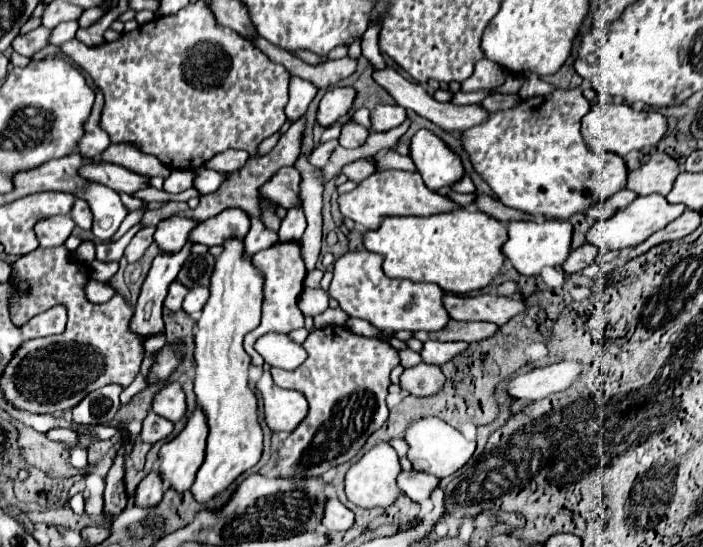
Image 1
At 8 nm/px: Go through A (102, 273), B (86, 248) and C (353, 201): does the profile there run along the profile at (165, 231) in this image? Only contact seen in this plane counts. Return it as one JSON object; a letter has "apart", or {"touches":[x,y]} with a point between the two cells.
{"A":"apart","B":"apart","C":"apart"}

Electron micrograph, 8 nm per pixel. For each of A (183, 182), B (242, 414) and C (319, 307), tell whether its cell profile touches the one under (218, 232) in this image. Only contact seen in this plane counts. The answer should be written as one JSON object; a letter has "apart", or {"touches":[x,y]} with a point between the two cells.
{"A":"apart","B":{"touches":[232,237]},"C":"apart"}

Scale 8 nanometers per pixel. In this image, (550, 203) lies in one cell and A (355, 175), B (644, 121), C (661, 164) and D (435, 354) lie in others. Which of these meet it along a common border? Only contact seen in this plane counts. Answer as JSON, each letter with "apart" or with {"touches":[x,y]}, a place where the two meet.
{"A":"apart","B":{"touches":[591,147]},"C":{"touches":[626,178]},"D":"apart"}

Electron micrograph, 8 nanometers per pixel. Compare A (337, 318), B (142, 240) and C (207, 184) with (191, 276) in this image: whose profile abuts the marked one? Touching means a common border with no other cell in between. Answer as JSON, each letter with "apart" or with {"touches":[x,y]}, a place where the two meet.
{"A":"apart","B":"apart","C":"apart"}

